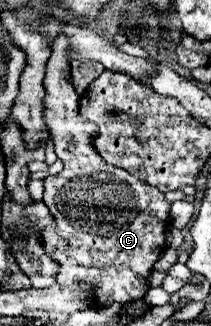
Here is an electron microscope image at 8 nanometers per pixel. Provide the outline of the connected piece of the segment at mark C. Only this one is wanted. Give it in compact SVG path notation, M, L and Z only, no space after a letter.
M58 36L52 44L52 56L46 66L46 124L50 128L50 136L56 148L56 156L64 162L64 170L58 176L48 176L44 180L44 204L52 212L56 220L54 226L44 228L44 250L58 262L58 284L68 286L72 282L86 282L94 284L94 302L98 306L110 304L130 304L142 300L148 292L148 276L152 272L154 262L166 248L166 230L168 230L168 216L170 216L170 202L164 194L134 178L132 174L106 164L102 156L92 148L92 140L96 138L96 124L84 120L78 112L78 94L74 92L72 84L66 80L70 72L68 54L68 38Z

